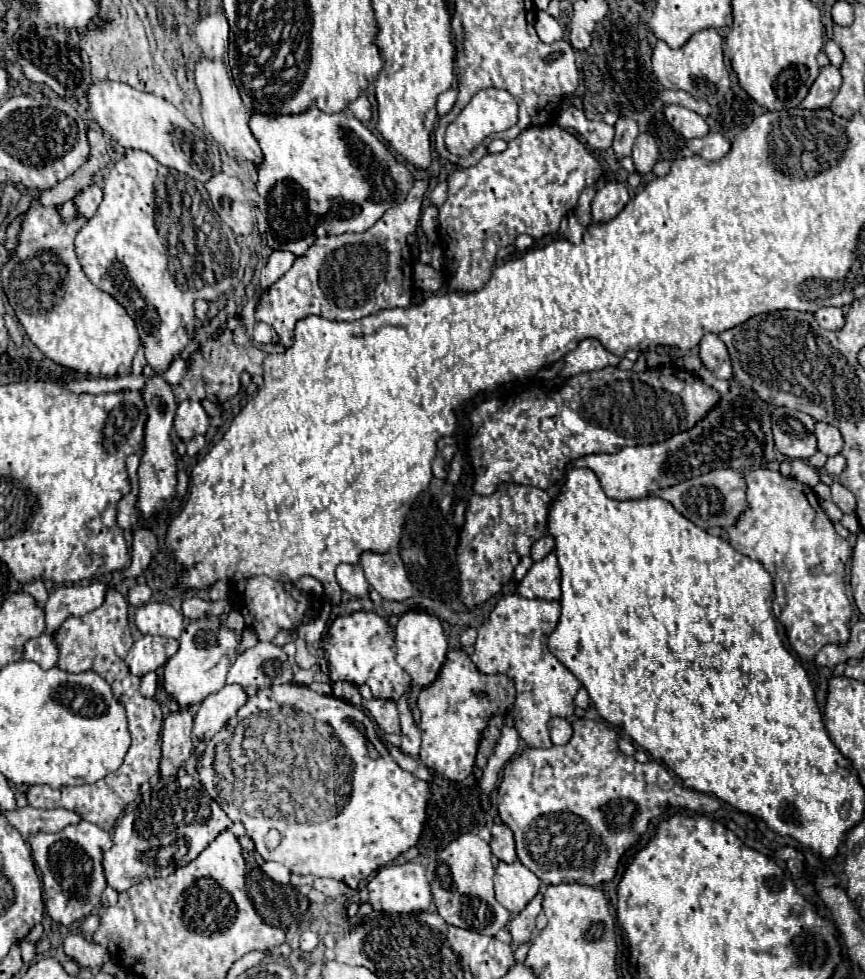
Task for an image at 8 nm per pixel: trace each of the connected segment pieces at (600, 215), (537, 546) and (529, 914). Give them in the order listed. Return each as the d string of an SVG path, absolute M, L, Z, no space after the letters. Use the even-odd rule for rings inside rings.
M609 181L603 189L599 189L593 197L593 221L603 223L613 219L625 205L629 203L629 191L619 181Z
M545 535L545 537L537 539L537 541L533 543L533 547L531 547L531 557L533 557L533 561L541 561L547 553L553 551L553 547L555 547L555 539L553 539L551 535Z
M539 891L531 901L529 905L511 919L509 923L509 931L513 935L513 943L515 945L521 945L521 943L527 943L531 939L531 933L535 929L535 919L537 915L541 913L541 903L543 903L543 891Z

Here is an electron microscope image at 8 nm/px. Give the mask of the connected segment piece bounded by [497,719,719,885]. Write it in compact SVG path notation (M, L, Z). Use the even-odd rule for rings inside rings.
M573 719L571 725L573 737L567 745L555 745L551 749L525 747L517 759L505 765L503 781L497 789L499 817L515 835L517 857L545 885L609 883L613 881L625 851L647 833L651 819L661 817L671 805L693 813L715 813L719 809L717 797L677 785L663 763L653 759L639 763L633 757L623 755L617 747L619 735L609 725L589 719Z

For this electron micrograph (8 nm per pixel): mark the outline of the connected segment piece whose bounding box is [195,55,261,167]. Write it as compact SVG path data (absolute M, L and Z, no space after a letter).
M199 55L197 63L195 63L195 83L197 89L201 93L203 99L203 121L205 121L205 129L213 135L213 139L235 159L245 161L249 165L257 165L261 161L261 149L247 125L249 121L249 111L245 111L241 95L237 91L237 85L233 83L229 71L225 69L223 61L217 59L209 59L205 55Z

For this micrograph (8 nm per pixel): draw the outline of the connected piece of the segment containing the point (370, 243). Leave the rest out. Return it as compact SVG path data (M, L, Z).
M427 179L415 181L411 191L407 193L407 199L391 207L371 229L363 233L343 233L343 235L327 235L325 239L317 239L313 247L309 247L307 255L301 259L295 259L293 267L277 279L267 291L263 291L261 301L255 311L255 319L271 325L279 333L281 345L291 345L293 339L293 327L297 319L303 319L307 315L321 315L331 321L357 321L361 317L373 315L381 309L391 307L409 307L411 303L411 291L413 291L413 265L411 265L411 253L407 245L407 237L415 233L419 219L421 219L421 199L427 191Z

